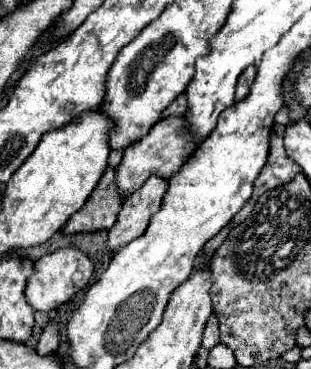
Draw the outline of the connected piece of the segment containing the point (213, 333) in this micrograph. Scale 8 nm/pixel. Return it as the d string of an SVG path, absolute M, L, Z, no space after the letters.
M210 315L210 319L206 321L206 327L204 327L204 337L202 337L200 345L210 351L214 345L218 345L218 341L220 341L220 331L216 325L216 315Z

